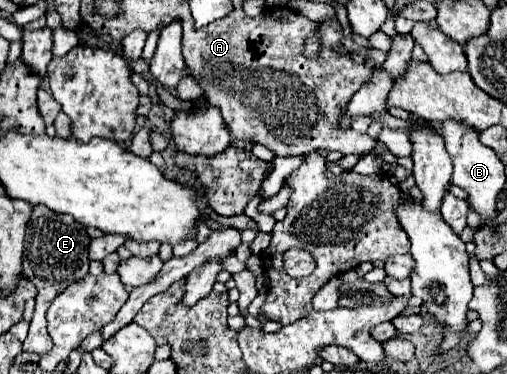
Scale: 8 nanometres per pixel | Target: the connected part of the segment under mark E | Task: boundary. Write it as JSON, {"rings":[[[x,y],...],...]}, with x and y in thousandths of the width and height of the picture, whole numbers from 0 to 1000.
{"rings":[[[67,551],[67,567],[63,567],[55,610],[51,610],[43,711],[47,711],[51,743],[63,749],[63,759],[75,770],[75,791],[71,791],[71,829],[67,829],[67,850],[59,861],[55,904],[43,914],[47,941],[67,941],[75,952],[99,941],[103,914],[99,914],[99,898],[91,882],[91,866],[95,866],[91,829],[99,824],[99,807],[122,775],[130,775],[142,754],[150,754],[174,733],[174,701],[178,701],[174,695],[174,647],[178,647],[178,631],[170,626],[162,599],[146,594],[146,583],[103,567],[99,556],[87,556],[87,551]]]}

